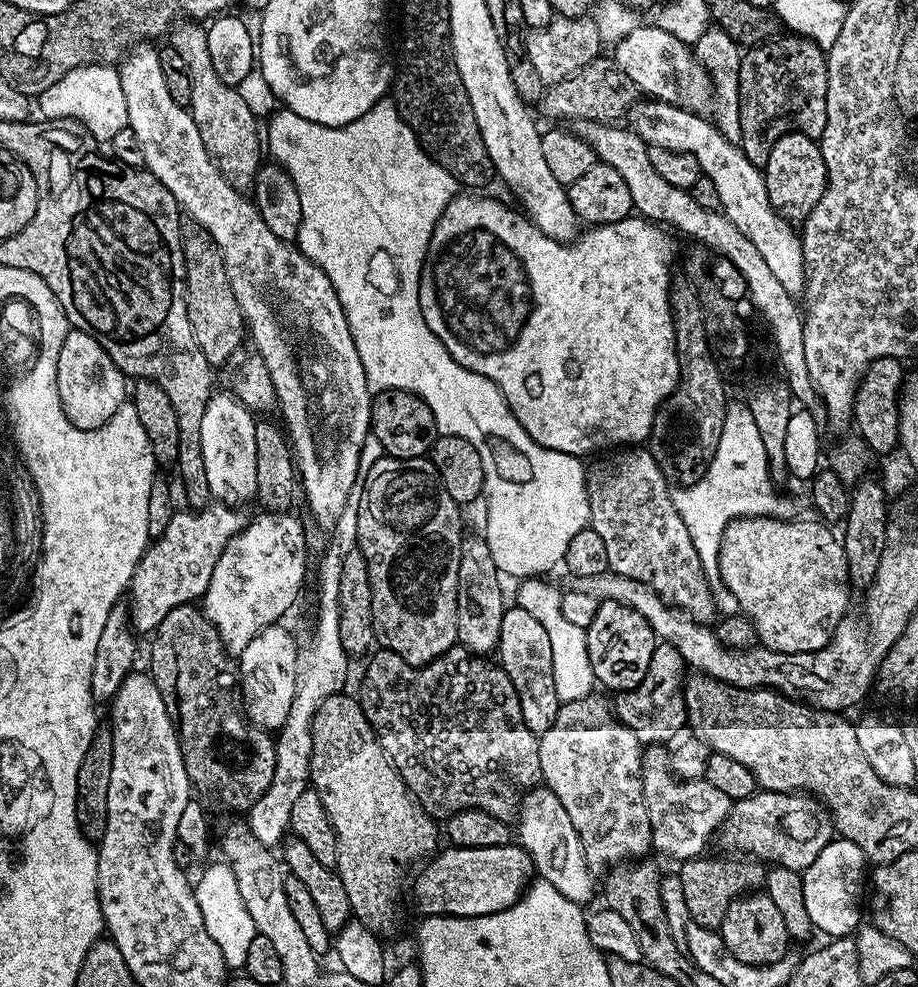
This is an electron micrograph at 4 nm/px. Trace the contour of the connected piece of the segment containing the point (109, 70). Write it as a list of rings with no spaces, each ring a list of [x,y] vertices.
[[[91,64],[68,71],[54,86],[41,94],[36,104],[45,119],[74,120],[100,144],[111,143],[115,134],[128,125],[121,78],[113,65]]]

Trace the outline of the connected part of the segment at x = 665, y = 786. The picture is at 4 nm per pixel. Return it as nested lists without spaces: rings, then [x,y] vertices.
[[[647,745],[641,756],[642,792],[652,823],[652,848],[664,856],[673,856],[676,862],[703,857],[704,847],[714,840],[734,802],[707,778],[679,779],[672,769],[670,751],[665,745]]]

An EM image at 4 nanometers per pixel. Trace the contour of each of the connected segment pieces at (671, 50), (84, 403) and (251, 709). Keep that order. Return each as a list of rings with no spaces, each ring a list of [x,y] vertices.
[[[637,26],[634,30],[630,30],[630,34],[626,34],[626,38],[622,38],[622,42],[615,44],[614,59],[619,74],[623,76],[624,80],[636,84],[641,93],[649,92],[649,97],[658,100],[683,102],[688,106],[696,106],[692,104],[698,103],[699,100],[705,99],[707,101],[712,88],[711,81],[701,65],[695,60],[693,49],[689,45],[683,44],[674,32],[668,32],[659,26],[651,27]]]
[[[69,331],[60,347],[54,375],[54,395],[62,402],[62,410],[75,428],[92,432],[95,428],[102,427],[126,402],[126,377],[123,371],[116,367],[98,341],[85,332]]]
[[[274,623],[262,630],[238,653],[239,687],[246,701],[248,720],[261,729],[279,730],[290,714],[290,705],[294,703],[296,689],[296,654],[298,640],[286,629]]]

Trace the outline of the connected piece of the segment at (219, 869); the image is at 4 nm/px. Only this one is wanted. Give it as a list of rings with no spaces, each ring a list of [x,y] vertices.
[[[226,862],[212,864],[200,876],[200,881],[195,881],[194,891],[198,898],[198,910],[202,910],[202,922],[206,922],[206,930],[210,930],[210,938],[218,942],[218,948],[222,950],[224,961],[229,969],[243,969],[246,958],[250,954],[250,942],[254,942],[257,936],[254,918],[250,918],[250,910],[246,910],[246,902],[242,900],[242,890],[238,890],[238,882],[234,876],[234,870]]]

